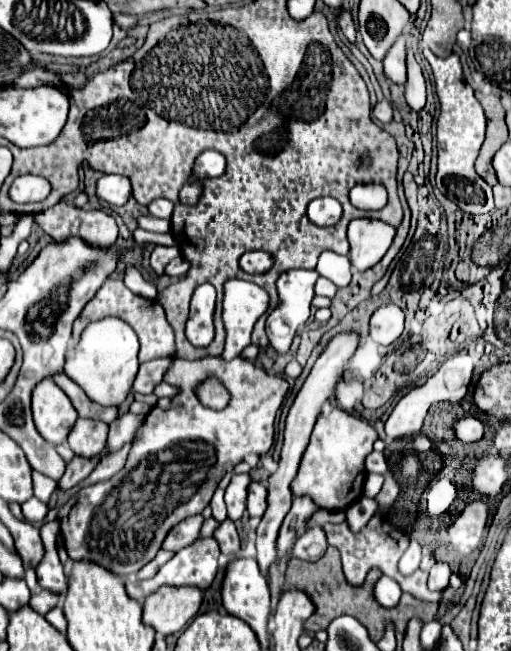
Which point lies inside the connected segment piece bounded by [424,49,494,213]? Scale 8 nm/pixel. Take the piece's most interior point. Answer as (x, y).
(460, 129)

